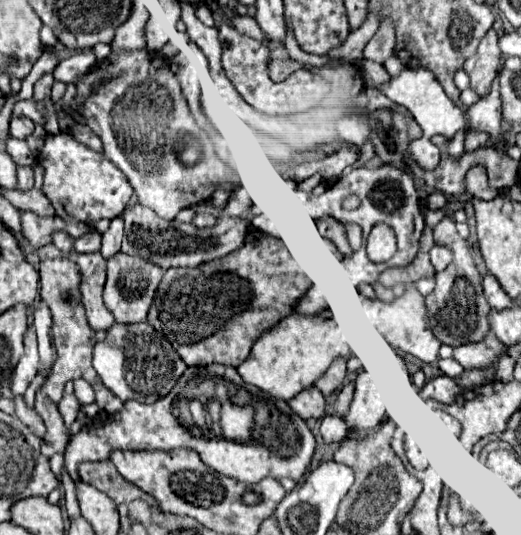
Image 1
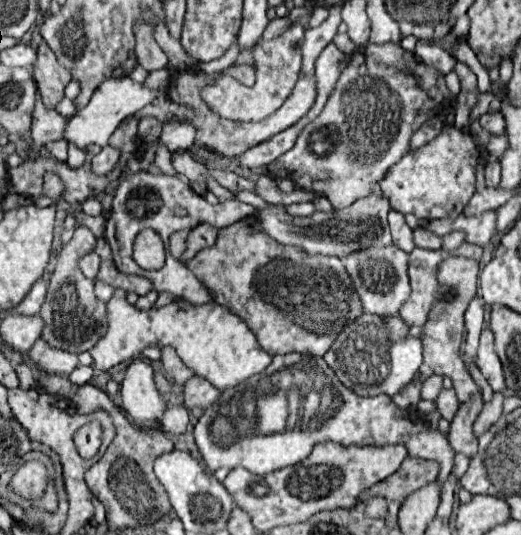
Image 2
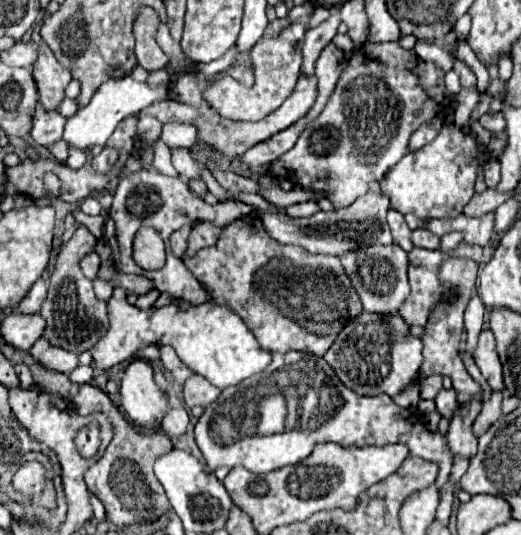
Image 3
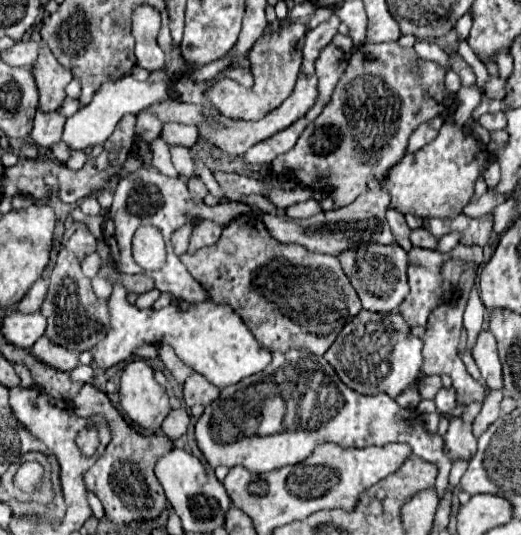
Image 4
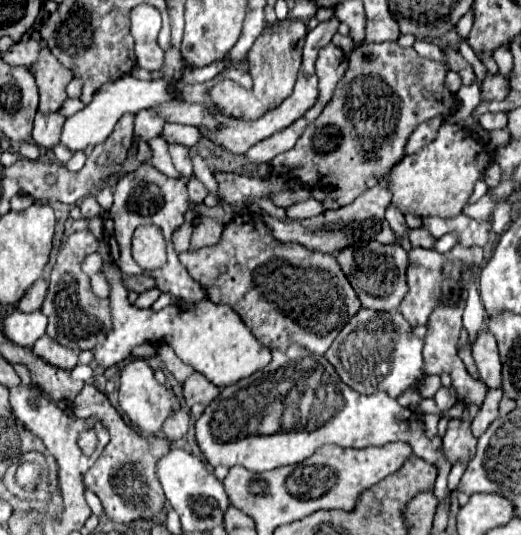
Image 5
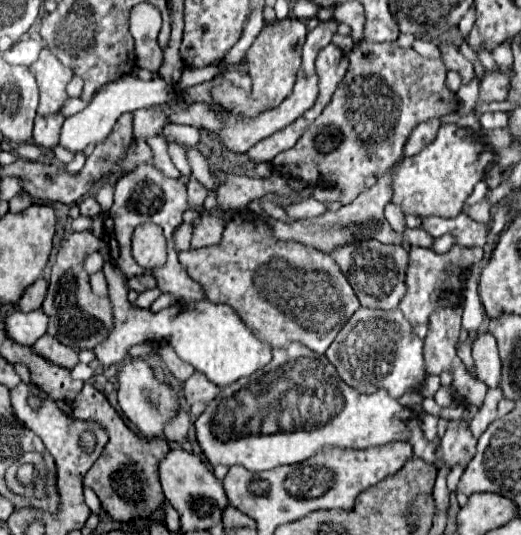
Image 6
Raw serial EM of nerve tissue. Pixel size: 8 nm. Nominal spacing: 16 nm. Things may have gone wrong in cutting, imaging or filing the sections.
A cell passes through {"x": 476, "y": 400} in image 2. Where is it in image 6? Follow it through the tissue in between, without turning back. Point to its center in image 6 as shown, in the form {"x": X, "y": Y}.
{"x": 458, "y": 447}

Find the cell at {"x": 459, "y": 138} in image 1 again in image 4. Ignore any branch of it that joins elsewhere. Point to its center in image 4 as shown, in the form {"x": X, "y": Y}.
{"x": 78, "y": 158}

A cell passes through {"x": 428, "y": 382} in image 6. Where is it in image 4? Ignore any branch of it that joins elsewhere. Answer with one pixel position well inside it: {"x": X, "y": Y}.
{"x": 431, "y": 386}

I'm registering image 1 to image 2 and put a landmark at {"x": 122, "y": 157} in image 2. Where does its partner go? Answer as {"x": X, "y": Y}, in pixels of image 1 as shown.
{"x": 408, "y": 149}

